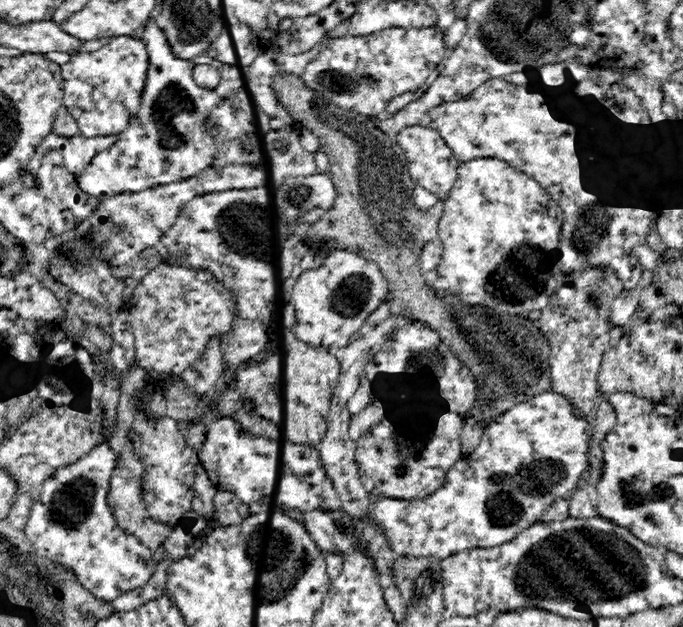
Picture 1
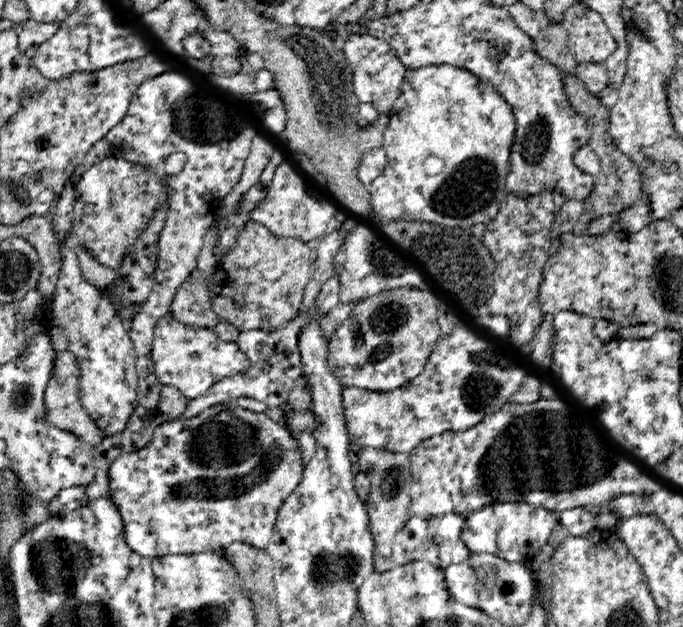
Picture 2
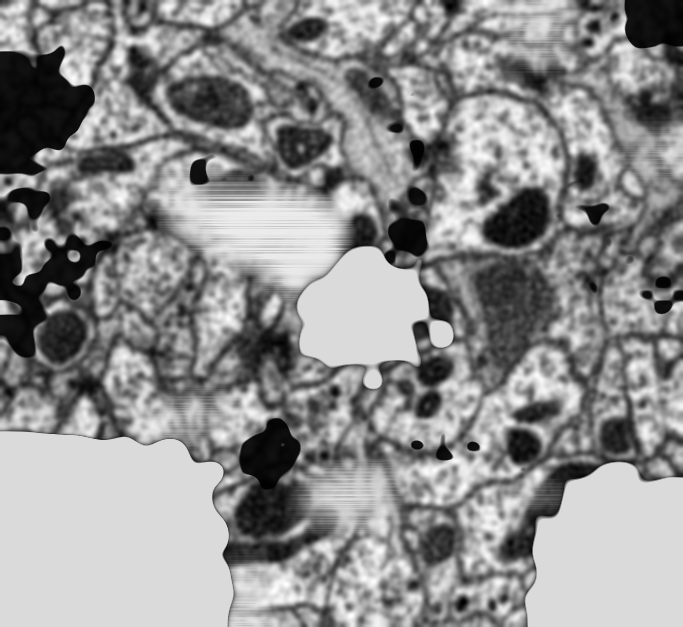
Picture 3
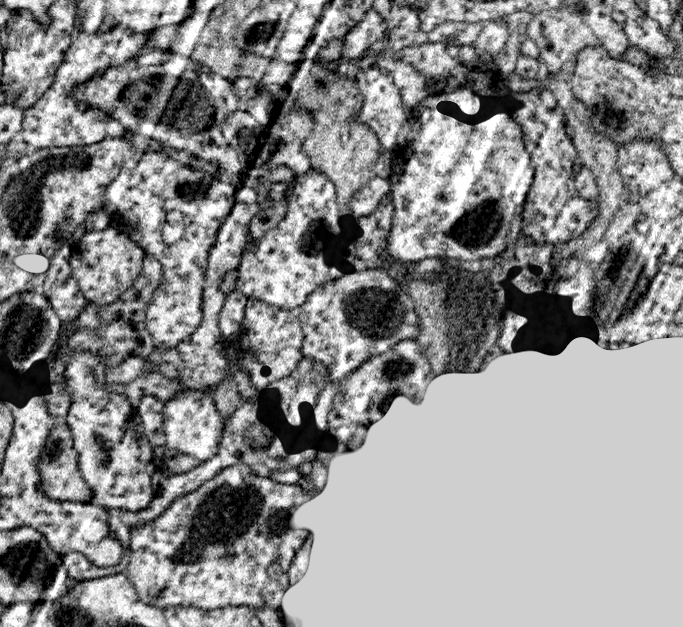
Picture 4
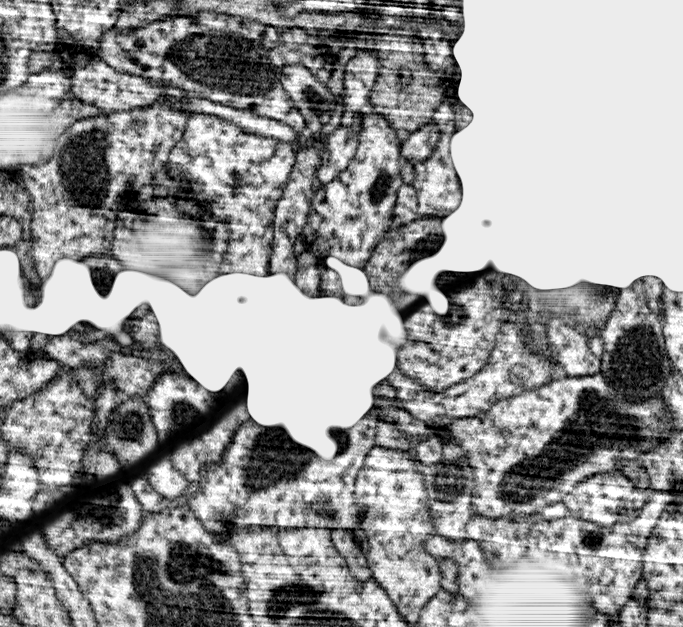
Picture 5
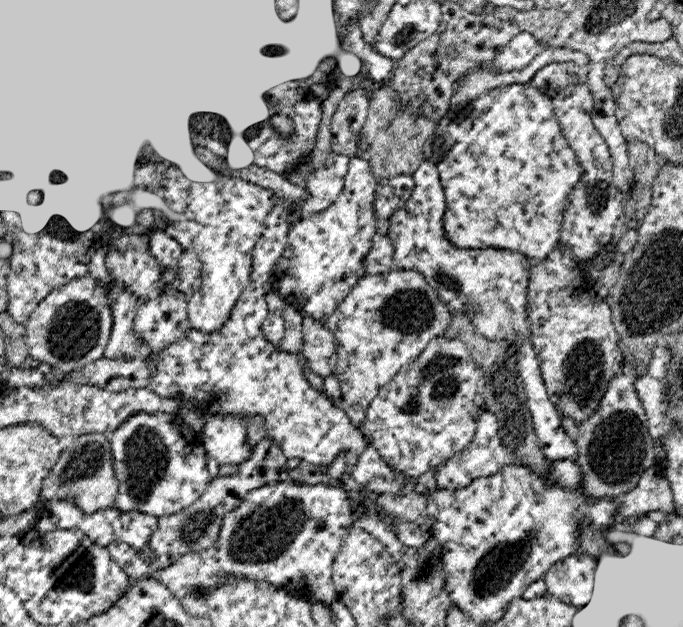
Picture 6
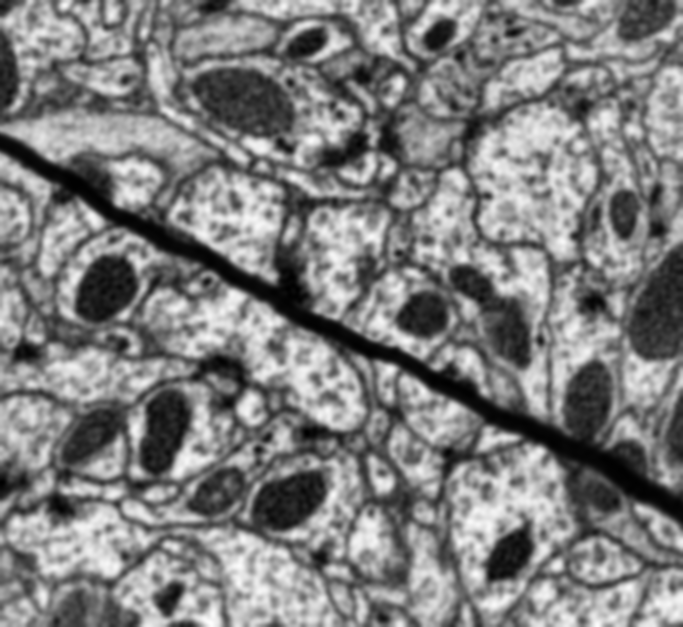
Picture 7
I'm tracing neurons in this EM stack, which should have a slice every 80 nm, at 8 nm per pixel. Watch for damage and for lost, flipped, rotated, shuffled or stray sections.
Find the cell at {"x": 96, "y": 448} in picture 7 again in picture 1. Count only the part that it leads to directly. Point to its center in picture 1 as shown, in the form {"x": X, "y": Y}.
{"x": 126, "y": 491}

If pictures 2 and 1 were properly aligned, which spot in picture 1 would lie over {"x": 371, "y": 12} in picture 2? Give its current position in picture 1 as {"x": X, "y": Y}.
{"x": 419, "y": 101}

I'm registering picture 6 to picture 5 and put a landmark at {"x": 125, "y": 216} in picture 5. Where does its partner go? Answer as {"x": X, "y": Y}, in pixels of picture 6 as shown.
{"x": 101, "y": 251}

